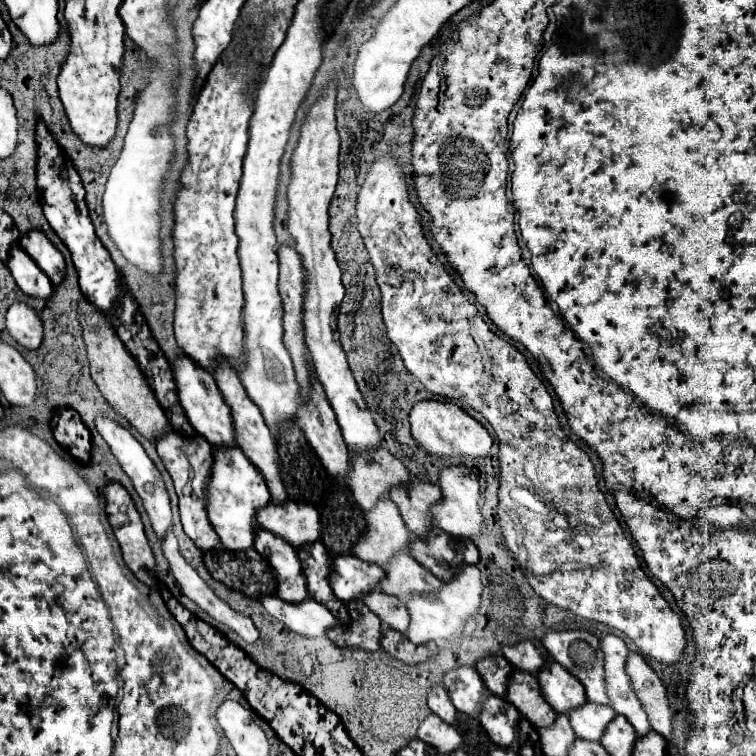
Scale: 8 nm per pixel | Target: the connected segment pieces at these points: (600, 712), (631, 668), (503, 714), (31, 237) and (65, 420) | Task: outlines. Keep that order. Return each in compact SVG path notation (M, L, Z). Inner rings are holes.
M588 701L580 709L570 711L568 717L570 717L576 737L584 741L600 741L608 723L612 721L612 717L616 717L616 713L612 707Z
M638 653L628 655L626 673L632 679L636 697L642 701L642 707L648 713L652 729L668 739L672 735L674 713L672 713L672 707L670 707L670 701L666 697L666 689L660 677L652 671L652 667Z
M486 693L484 707L480 713L480 723L498 747L504 749L514 747L520 719L522 719L520 713L516 711L516 707L512 707L512 703L508 703L508 699Z
M30 231L20 239L20 247L36 261L36 265L50 277L52 285L60 285L66 275L62 253L48 241L42 231Z
M60 409L52 417L52 431L54 431L54 439L58 439L60 445L66 445L76 461L80 463L90 461L92 435L76 411Z

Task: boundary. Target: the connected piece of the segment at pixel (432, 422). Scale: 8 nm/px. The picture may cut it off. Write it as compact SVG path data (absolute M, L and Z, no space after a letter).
M420 401L410 411L410 425L412 437L420 443L420 447L426 453L436 455L440 459L458 459L458 457L482 459L492 449L492 437L488 435L488 431L454 403Z

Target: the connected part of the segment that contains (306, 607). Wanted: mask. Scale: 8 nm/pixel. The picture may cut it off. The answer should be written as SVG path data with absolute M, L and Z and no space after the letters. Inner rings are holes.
M266 597L260 601L272 617L282 621L290 631L304 637L326 637L328 629L338 625L338 619L314 599L304 599L296 605L284 603L278 597Z

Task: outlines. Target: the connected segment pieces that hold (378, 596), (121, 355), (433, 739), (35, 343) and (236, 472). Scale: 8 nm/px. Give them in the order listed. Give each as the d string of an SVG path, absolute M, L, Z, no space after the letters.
M380 589L368 593L362 597L362 601L370 607L370 611L374 611L384 625L388 625L394 631L406 633L408 631L408 623L410 623L410 615L404 607L404 603L392 595L384 595L380 593Z
M82 299L78 305L78 317L80 317L82 329L84 329L90 373L92 373L92 379L96 381L100 393L104 395L104 399L112 405L112 409L116 413L126 417L130 421L130 425L136 427L136 431L140 435L144 435L148 441L154 443L156 439L166 435L170 431L168 417L166 417L164 409L160 407L154 391L150 389L144 373L140 371L136 359L128 353L124 343L118 339L110 321L102 313L98 313L96 307L86 303L86 299Z
M428 715L422 721L422 725L418 729L418 739L422 739L424 743L436 747L442 755L446 755L448 751L456 751L456 749L462 747L460 733L452 725L444 723L436 715Z
M14 303L8 309L6 329L12 339L26 349L38 349L42 343L42 321L36 311L24 303Z
M232 447L230 451L214 449L212 477L208 481L208 519L218 533L224 549L228 551L248 551L254 547L256 537L256 513L270 503L270 491L264 477L246 459L246 455Z

